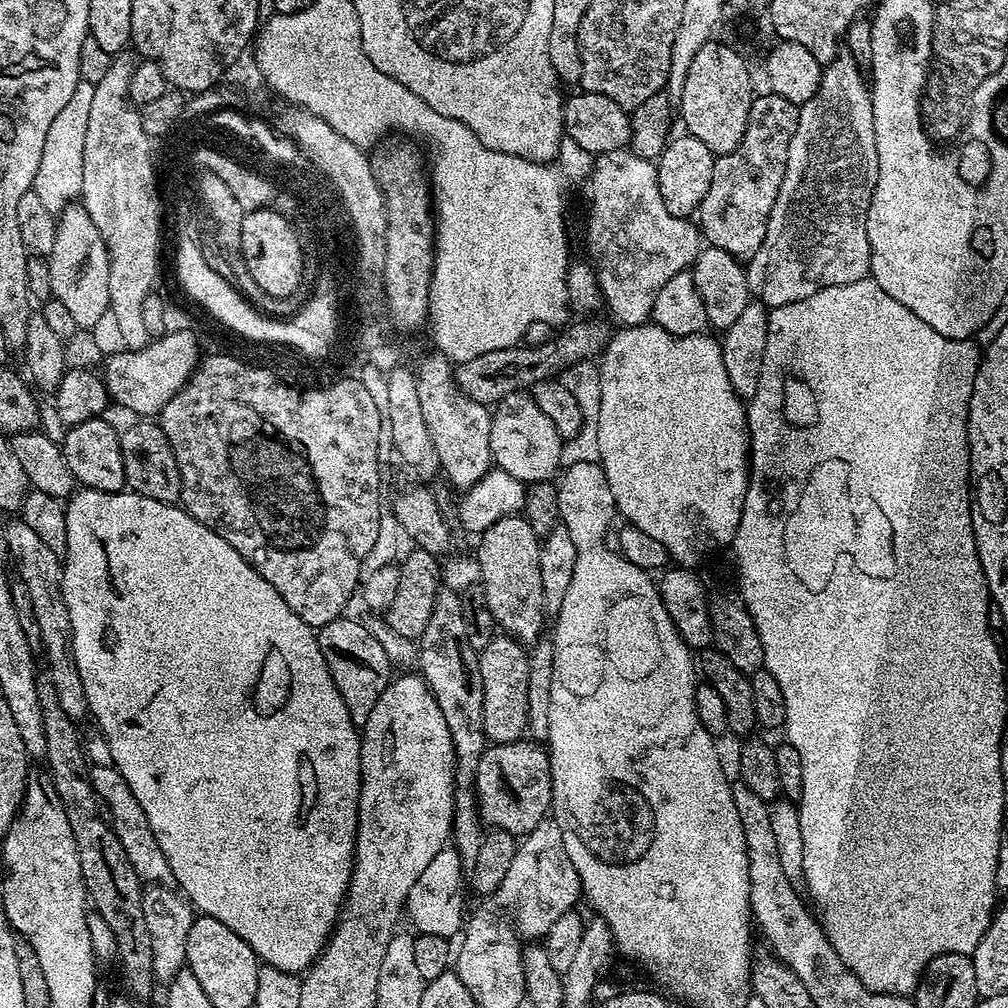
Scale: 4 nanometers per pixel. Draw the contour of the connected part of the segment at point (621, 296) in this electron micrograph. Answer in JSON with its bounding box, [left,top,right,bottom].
[586,148,701,327]

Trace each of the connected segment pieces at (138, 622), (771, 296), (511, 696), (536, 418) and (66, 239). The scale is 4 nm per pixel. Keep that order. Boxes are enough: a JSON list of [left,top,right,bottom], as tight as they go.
[[60,488,362,974],[746,54,878,309],[478,634,530,744],[491,393,564,484],[46,202,110,330]]

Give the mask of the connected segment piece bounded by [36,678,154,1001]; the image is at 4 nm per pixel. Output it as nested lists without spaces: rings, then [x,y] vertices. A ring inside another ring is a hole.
[[[47,678],[37,679],[36,685],[38,702],[42,706],[42,730],[46,730],[46,771],[52,777],[54,790],[62,802],[62,810],[66,810],[70,831],[74,834],[84,888],[91,907],[102,914],[114,934],[125,986],[132,988],[131,995],[137,1001],[148,1000],[152,996],[154,981],[152,968],[148,965],[150,934],[146,931],[146,918],[142,914],[142,882],[138,874],[134,874],[134,866],[130,866],[130,858],[126,858],[126,850],[122,850],[122,842],[118,842],[112,826],[106,825],[99,817],[96,791],[88,781],[90,761],[84,755],[82,735],[76,729],[79,728],[77,721],[71,720],[66,710],[58,706],[58,694],[54,694],[54,686]]]

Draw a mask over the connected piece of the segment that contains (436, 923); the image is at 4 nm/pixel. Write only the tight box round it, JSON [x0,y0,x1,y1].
[406,846,466,937]

